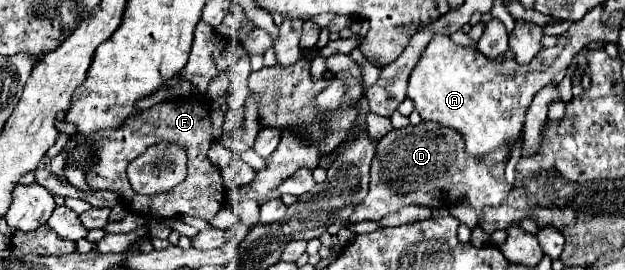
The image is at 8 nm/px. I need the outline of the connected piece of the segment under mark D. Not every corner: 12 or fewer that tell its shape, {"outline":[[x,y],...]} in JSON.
{"outline":[[436,122],[378,142],[350,222],[410,204],[480,214],[510,184]]}

